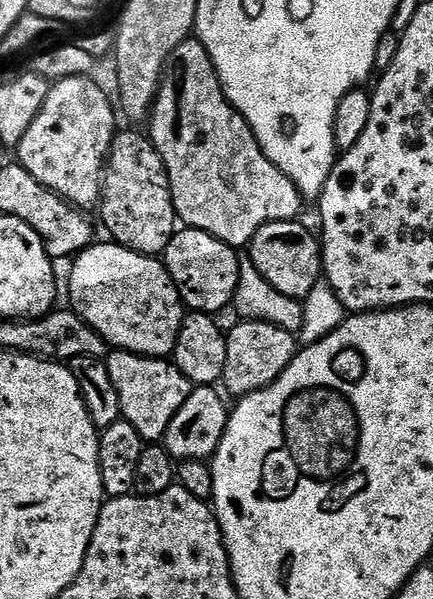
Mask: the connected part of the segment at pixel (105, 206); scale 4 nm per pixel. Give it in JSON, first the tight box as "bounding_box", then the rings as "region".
{"bounding_box":[98,132,178,258],"region":[[[117,132],[112,138],[112,152],[108,154],[104,180],[102,182],[102,196],[98,202],[100,217],[108,228],[108,233],[113,242],[126,247],[135,253],[144,253],[147,257],[159,258],[166,251],[170,239],[178,231],[178,218],[168,172],[164,160],[152,146],[151,140],[140,133]]]}

